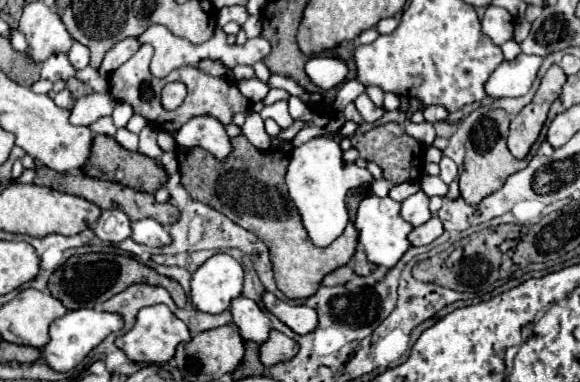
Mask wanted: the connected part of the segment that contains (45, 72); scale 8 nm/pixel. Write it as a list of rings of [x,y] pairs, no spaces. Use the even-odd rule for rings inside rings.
[[[54,53],[42,63],[42,79],[50,79],[50,81],[64,79],[66,81],[74,75],[76,75],[76,71],[64,53]]]

